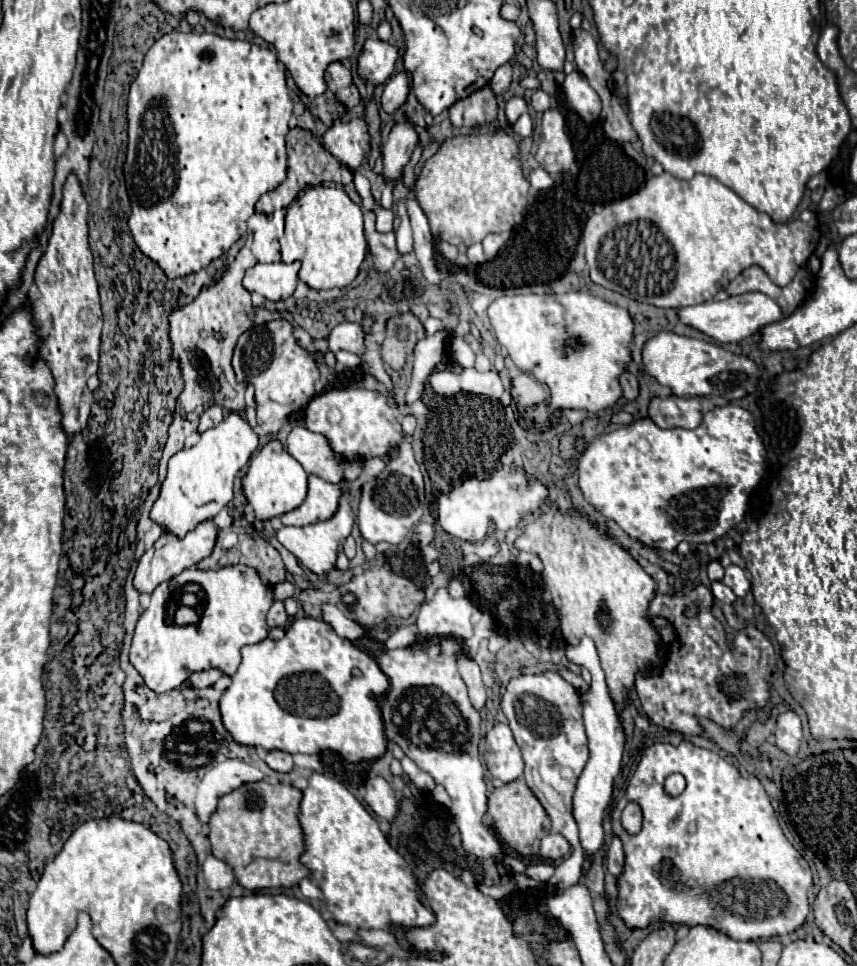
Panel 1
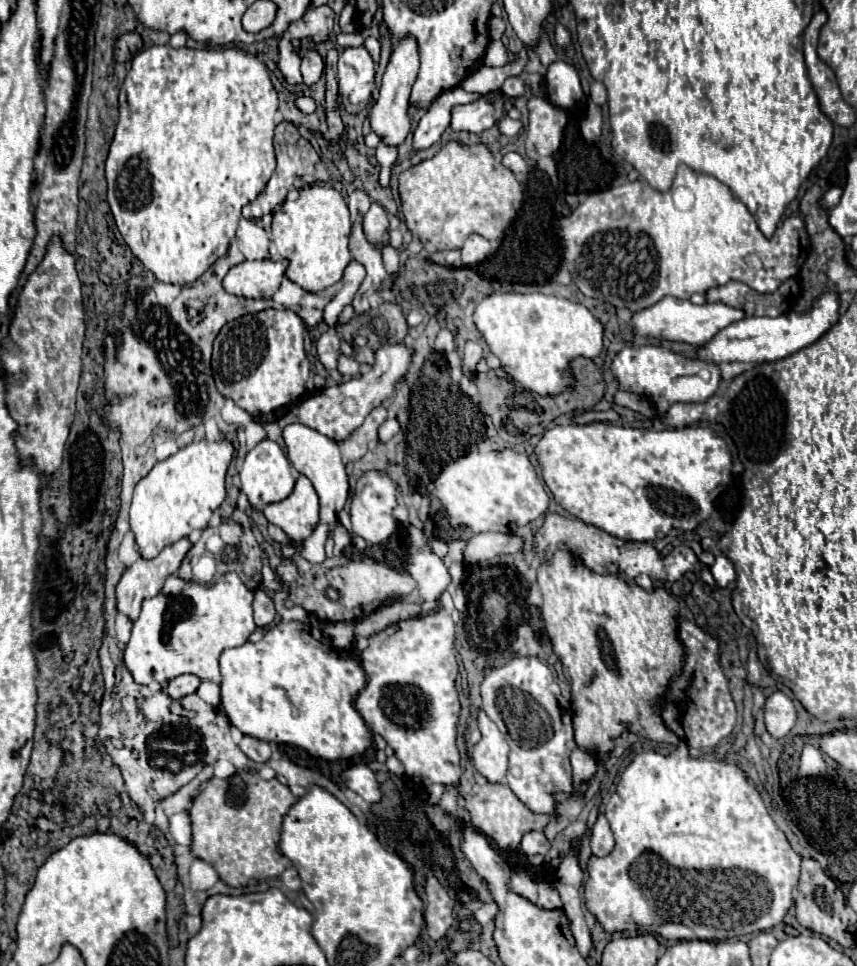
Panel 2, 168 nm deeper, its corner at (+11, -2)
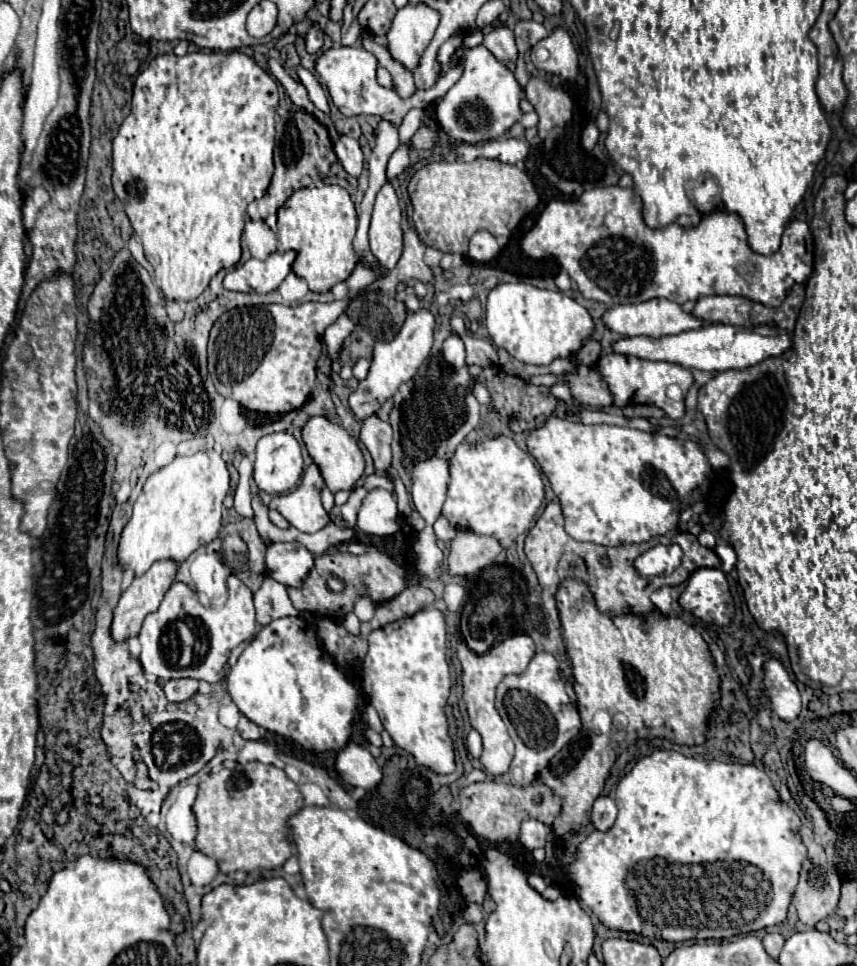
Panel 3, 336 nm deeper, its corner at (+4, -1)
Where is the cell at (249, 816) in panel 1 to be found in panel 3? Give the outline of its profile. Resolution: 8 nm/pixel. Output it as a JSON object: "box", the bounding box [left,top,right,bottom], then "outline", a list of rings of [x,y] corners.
{"box":[193,763,303,873],"outline":[[[237,763],[235,769],[219,771],[199,783],[197,801],[193,805],[193,813],[197,817],[197,839],[195,847],[205,853],[207,857],[215,859],[221,873],[235,873],[235,871],[253,871],[253,869],[281,869],[283,863],[297,853],[295,843],[291,841],[291,831],[287,829],[287,817],[297,813],[303,807],[303,795],[299,787],[285,775],[283,769],[273,765],[255,763]]]}

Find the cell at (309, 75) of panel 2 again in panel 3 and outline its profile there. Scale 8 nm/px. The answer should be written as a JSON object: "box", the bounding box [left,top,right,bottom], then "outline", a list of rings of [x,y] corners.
{"box":[305,25,323,55],"outline":[[[317,25],[307,33],[305,45],[307,45],[307,53],[311,53],[311,55],[321,51],[321,47],[323,47],[323,31]]]}

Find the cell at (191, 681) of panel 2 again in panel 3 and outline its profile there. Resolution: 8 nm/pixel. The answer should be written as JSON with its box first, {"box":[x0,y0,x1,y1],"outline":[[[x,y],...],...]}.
{"box":[163,679,199,703],"outline":[[[171,679],[163,687],[167,699],[173,701],[173,703],[187,701],[189,697],[193,697],[197,693],[197,689],[199,689],[199,681],[197,679]]]}

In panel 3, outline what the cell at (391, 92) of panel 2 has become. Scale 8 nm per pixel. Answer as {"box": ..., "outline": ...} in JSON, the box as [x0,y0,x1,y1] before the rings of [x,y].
{"box":[387,5,439,71],"outline":[[[405,5],[397,11],[395,21],[387,33],[387,49],[395,61],[407,71],[419,65],[419,59],[437,29],[439,13],[427,5]]]}

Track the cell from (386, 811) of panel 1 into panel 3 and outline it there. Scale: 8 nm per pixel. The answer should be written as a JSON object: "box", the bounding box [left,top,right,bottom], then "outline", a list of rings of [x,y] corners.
{"box":[335,741,381,791],"outline":[[[353,741],[347,743],[343,751],[339,751],[335,767],[347,785],[369,791],[381,783],[381,767],[377,761],[365,747]]]}

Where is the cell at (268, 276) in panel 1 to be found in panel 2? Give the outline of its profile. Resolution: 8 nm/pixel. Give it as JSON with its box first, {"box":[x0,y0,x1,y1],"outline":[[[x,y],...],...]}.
{"box":[222,260,288,298],"outline":[[[258,260],[242,262],[228,270],[222,286],[228,294],[244,298],[272,298],[280,288],[288,260]]]}

